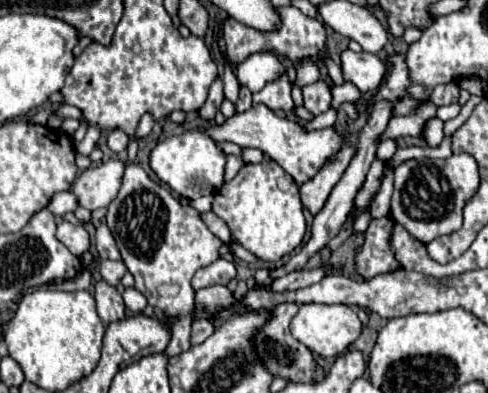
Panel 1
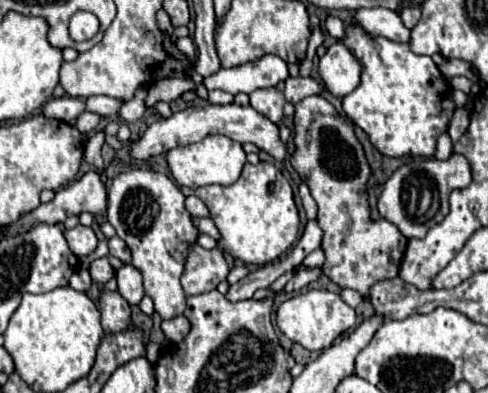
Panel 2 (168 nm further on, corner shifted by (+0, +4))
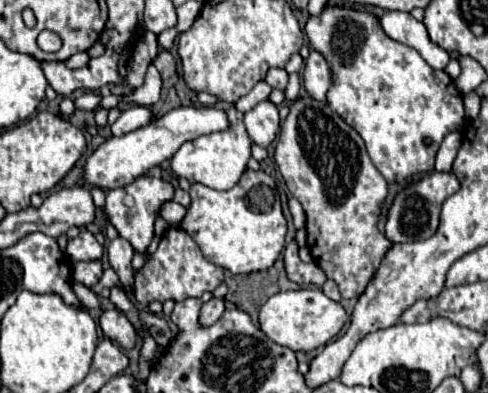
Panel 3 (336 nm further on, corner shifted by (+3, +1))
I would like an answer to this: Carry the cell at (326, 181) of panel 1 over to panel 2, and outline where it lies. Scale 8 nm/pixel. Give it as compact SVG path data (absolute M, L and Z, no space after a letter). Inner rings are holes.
M300 184L300 198L302 198L302 208L304 208L304 212L306 212L306 218L308 218L308 220L314 220L314 218L316 218L316 202L314 202L314 198L310 196L306 184Z

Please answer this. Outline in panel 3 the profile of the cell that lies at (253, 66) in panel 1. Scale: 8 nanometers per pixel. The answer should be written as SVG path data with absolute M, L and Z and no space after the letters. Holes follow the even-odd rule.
M271 69L265 77L265 81L273 87L273 89L285 89L287 87L287 71L285 69Z

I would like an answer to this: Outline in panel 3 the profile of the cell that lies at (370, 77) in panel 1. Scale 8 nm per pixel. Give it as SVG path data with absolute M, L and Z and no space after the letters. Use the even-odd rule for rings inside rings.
M315 49L311 51L311 55L307 59L305 73L303 73L303 85L305 85L307 93L319 101L325 101L327 91L333 85L333 71L331 71L327 59Z

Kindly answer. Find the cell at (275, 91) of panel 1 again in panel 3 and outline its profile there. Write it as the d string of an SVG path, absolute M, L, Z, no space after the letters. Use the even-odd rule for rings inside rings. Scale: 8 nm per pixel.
M271 101L257 103L251 111L245 113L245 129L257 145L267 147L269 143L273 143L273 139L279 131L277 107Z

